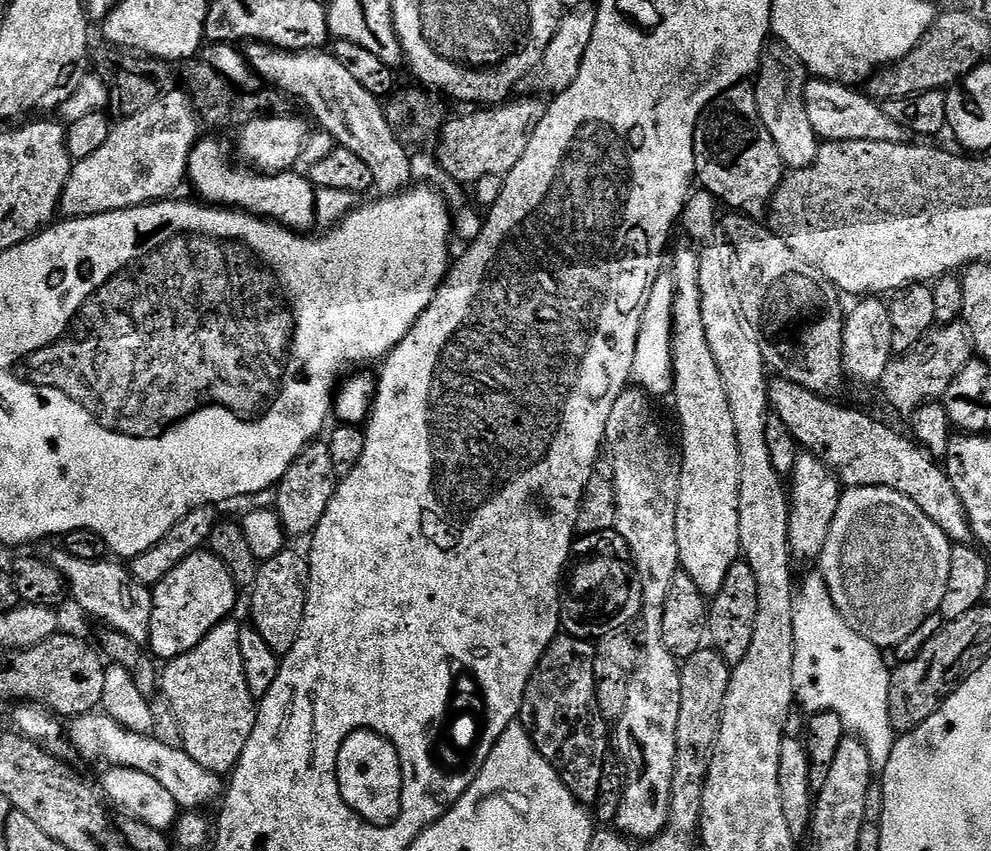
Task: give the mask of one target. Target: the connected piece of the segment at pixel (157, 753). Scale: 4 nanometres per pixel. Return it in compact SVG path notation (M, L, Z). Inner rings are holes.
M93 712L75 717L68 730L71 749L88 762L104 762L106 766L136 769L155 778L178 802L181 809L198 810L206 808L223 795L226 784L219 773L210 772L199 766L181 747L166 744L155 735L140 735L127 732L116 720L105 712Z

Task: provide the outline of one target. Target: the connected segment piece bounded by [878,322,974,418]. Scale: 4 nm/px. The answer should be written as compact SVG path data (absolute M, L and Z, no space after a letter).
M963 323L933 326L912 349L890 360L879 380L878 389L894 411L901 412L904 418L911 417L924 404L944 397L950 382L954 382L956 375L973 356L972 341Z

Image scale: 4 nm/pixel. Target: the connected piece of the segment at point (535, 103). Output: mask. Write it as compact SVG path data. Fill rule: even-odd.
M539 97L511 101L501 106L474 110L472 114L445 121L436 152L436 162L459 185L475 185L484 179L502 178L525 154L547 105Z

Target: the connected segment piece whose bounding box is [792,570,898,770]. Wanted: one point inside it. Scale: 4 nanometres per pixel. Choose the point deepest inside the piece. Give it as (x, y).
(835, 670)

